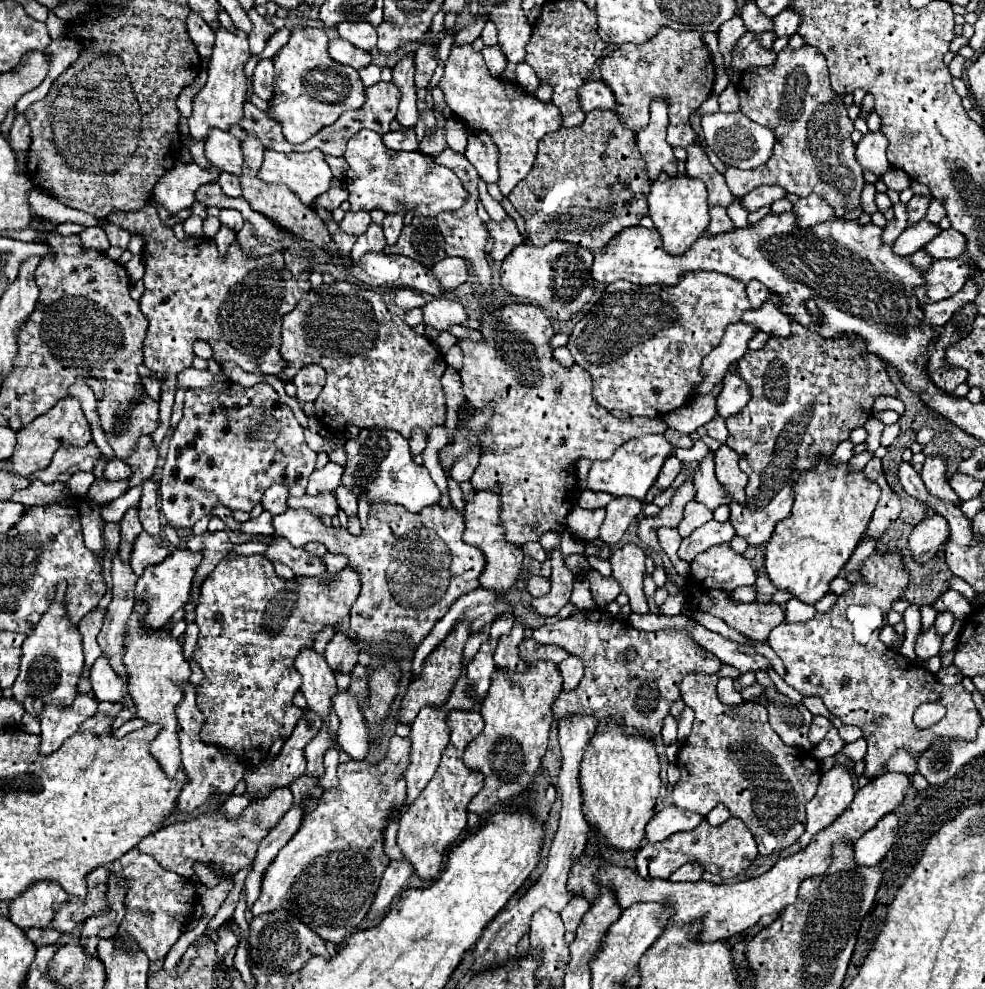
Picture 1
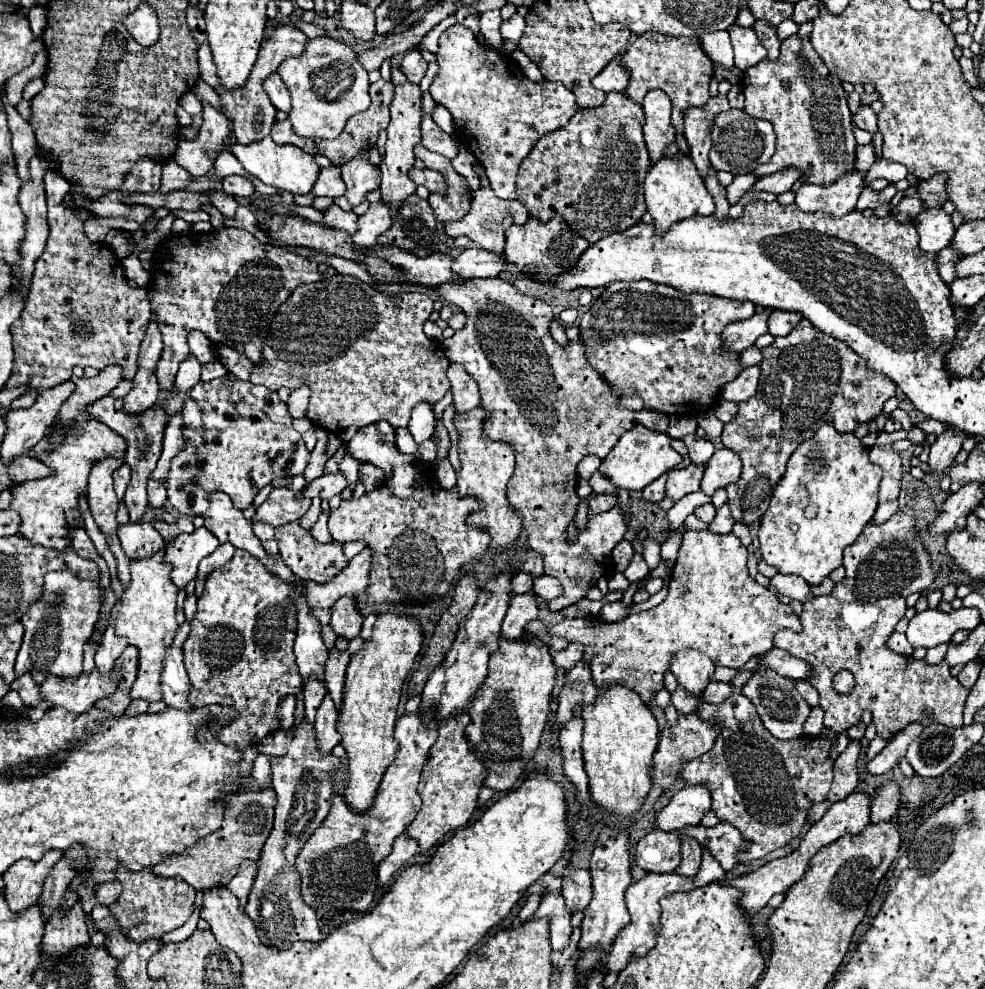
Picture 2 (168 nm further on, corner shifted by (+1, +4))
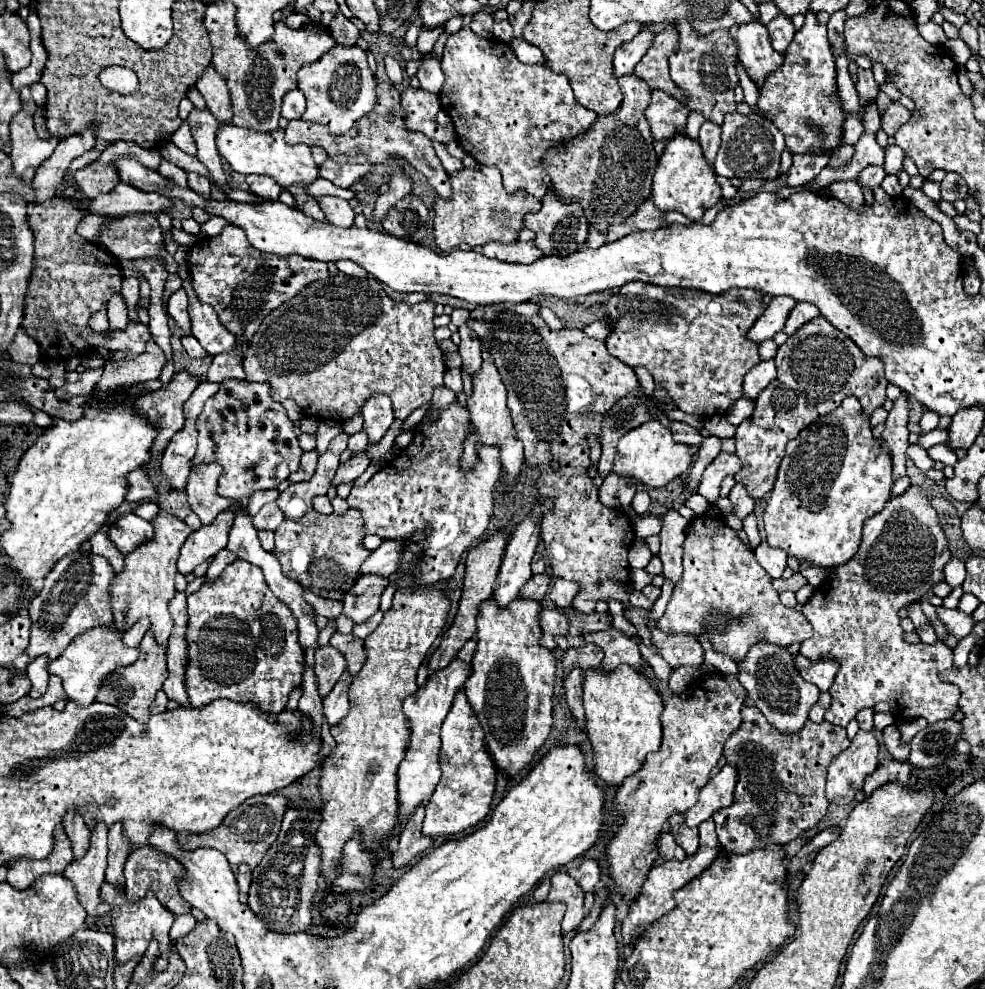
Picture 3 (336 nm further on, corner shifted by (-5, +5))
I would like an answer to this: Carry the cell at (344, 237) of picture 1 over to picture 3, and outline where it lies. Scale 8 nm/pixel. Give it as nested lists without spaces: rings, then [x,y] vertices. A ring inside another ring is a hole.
[[[316,196],[316,202],[320,204],[328,222],[332,222],[334,226],[350,228],[354,224],[354,210],[346,200],[336,196]]]

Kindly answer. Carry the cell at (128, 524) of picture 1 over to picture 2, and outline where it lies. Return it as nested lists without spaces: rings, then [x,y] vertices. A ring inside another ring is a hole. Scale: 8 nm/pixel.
[[[102,397],[100,401],[96,401],[94,405],[88,407],[90,415],[100,419],[102,423],[106,423],[114,433],[122,435],[126,441],[126,463],[132,467],[132,481],[130,487],[126,489],[124,495],[124,503],[128,507],[130,513],[130,523],[140,523],[142,515],[146,511],[146,483],[148,483],[148,475],[154,471],[156,461],[160,457],[162,451],[162,435],[164,435],[164,425],[166,425],[166,415],[162,409],[150,407],[148,411],[140,413],[140,415],[128,415],[122,411],[122,399],[112,399],[112,397]]]

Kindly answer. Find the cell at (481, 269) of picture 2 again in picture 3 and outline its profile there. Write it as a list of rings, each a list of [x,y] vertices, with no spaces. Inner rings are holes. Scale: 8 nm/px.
[[[488,242],[482,248],[482,254],[488,258],[498,258],[502,262],[518,262],[518,264],[532,264],[542,258],[542,250],[538,250],[536,242]]]

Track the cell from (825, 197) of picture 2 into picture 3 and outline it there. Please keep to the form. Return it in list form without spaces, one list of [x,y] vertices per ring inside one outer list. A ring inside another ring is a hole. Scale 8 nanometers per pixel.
[[[868,166],[868,168],[864,168],[864,170],[860,172],[860,176],[858,176],[858,184],[864,184],[864,186],[870,186],[870,188],[876,188],[876,186],[882,184],[884,176],[886,176],[884,166]]]

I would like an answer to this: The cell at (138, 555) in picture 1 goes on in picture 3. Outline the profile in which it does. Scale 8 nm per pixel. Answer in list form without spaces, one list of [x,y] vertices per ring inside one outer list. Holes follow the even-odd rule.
[[[122,514],[110,526],[108,536],[122,554],[128,554],[152,538],[152,524],[136,514]]]

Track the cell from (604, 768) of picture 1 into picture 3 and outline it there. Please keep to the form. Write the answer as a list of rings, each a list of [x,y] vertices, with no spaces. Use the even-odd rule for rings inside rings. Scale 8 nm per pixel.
[[[618,666],[612,674],[604,674],[604,668],[584,670],[584,710],[586,710],[586,732],[590,736],[596,760],[596,776],[612,786],[620,786],[620,782],[638,772],[644,764],[646,754],[656,752],[662,742],[662,724],[660,714],[664,710],[662,696],[652,680],[632,666]]]

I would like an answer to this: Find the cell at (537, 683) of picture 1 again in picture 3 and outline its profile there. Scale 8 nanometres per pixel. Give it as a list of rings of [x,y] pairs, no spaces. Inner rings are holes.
[[[492,598],[484,600],[478,608],[478,648],[472,656],[472,676],[466,680],[464,692],[468,696],[470,706],[476,712],[476,718],[486,734],[486,746],[492,758],[496,760],[500,770],[506,770],[510,776],[528,766],[534,758],[534,752],[544,744],[552,726],[552,688],[554,688],[554,672],[556,658],[550,650],[540,646],[540,610],[538,602],[528,598],[516,598],[508,606],[496,606]]]

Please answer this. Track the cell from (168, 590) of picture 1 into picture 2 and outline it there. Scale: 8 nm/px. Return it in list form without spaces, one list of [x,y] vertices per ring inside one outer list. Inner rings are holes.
[[[200,527],[194,533],[180,533],[164,553],[164,559],[172,565],[172,583],[178,589],[184,589],[190,581],[194,581],[198,561],[210,555],[218,545],[218,539],[210,535],[206,527]]]

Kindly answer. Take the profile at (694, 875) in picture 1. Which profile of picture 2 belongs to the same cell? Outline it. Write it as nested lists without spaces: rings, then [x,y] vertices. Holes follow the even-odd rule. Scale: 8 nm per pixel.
[[[684,837],[682,839],[682,863],[676,867],[674,873],[684,875],[684,877],[694,877],[698,873],[702,861],[702,847],[696,843],[696,839]]]

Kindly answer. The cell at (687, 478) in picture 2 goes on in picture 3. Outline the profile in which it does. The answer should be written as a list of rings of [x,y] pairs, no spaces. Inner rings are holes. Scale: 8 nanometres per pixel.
[[[710,436],[710,438],[706,438],[702,442],[700,452],[698,452],[698,458],[696,458],[696,462],[694,462],[692,470],[690,470],[690,482],[688,482],[690,488],[696,488],[698,486],[700,476],[706,470],[706,466],[720,454],[720,446],[722,446],[722,440],[716,438],[716,436]]]

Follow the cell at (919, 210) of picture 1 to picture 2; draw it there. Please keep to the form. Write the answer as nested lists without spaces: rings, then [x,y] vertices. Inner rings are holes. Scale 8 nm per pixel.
[[[942,173],[934,175],[932,179],[922,181],[918,185],[918,197],[922,199],[922,203],[924,203],[926,209],[940,207],[948,199],[944,185],[946,185],[946,175],[942,175]]]

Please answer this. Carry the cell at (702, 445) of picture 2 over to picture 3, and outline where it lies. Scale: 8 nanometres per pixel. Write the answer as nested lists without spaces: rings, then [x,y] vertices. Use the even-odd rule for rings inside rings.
[[[670,422],[668,428],[672,430],[672,436],[674,436],[676,442],[684,442],[688,446],[700,446],[702,440],[704,440],[696,428],[692,428],[684,422]]]

